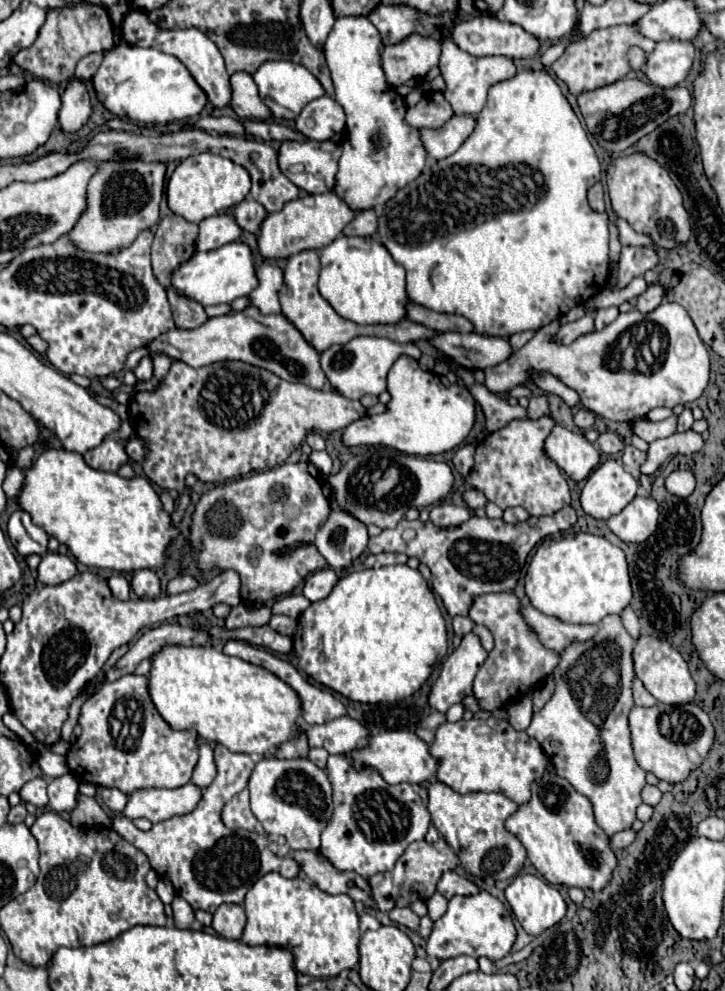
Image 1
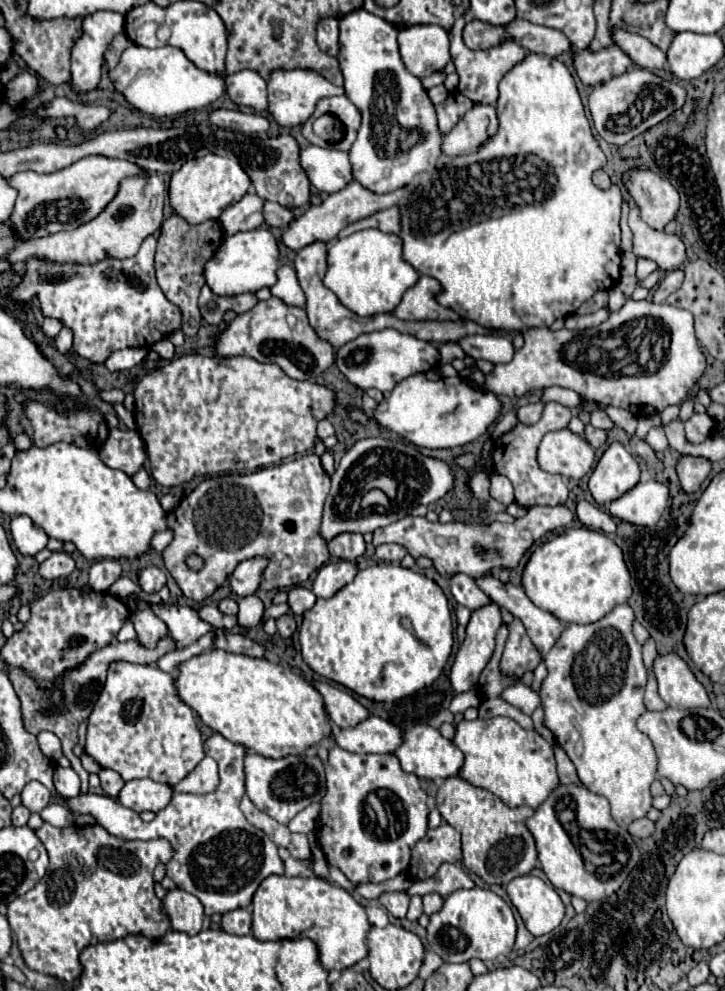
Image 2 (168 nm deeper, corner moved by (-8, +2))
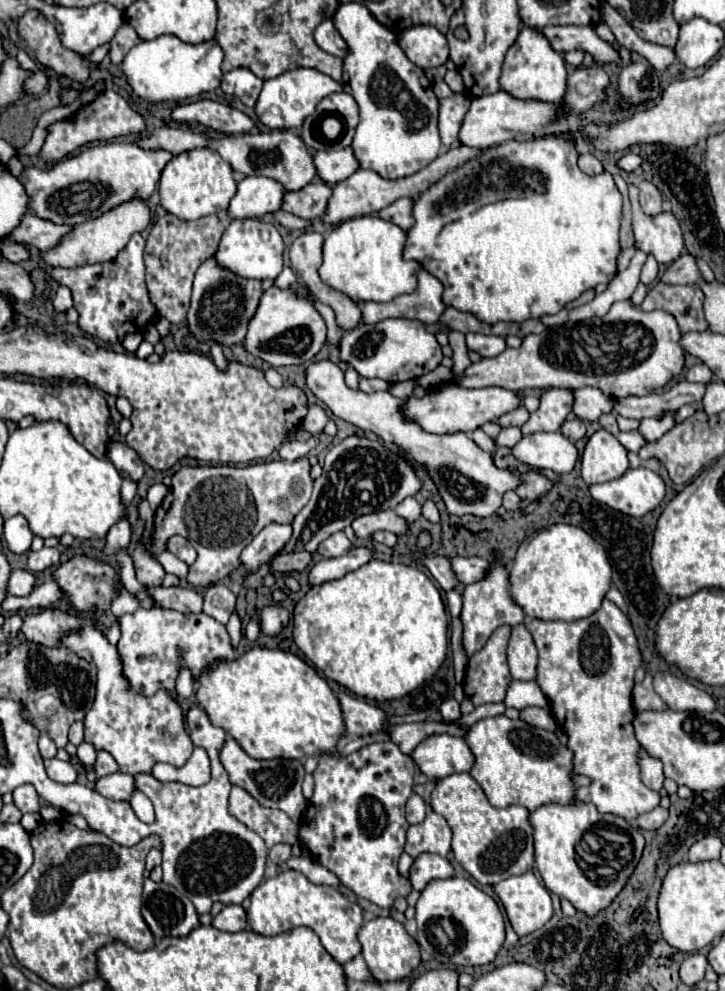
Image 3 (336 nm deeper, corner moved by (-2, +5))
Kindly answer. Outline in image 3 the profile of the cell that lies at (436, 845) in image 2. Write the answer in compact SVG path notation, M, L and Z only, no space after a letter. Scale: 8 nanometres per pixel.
M428 810L424 822L414 824L406 832L406 852L416 858L422 852L432 852L438 856L446 856L450 852L452 832L442 816Z

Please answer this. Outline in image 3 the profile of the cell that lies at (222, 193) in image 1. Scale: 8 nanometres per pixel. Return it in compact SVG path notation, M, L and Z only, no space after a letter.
M194 148L190 152L174 156L164 166L160 174L158 192L160 192L160 206L166 212L182 220L198 220L218 210L226 210L228 202L236 194L236 182L230 164L224 162L218 152L208 148Z

